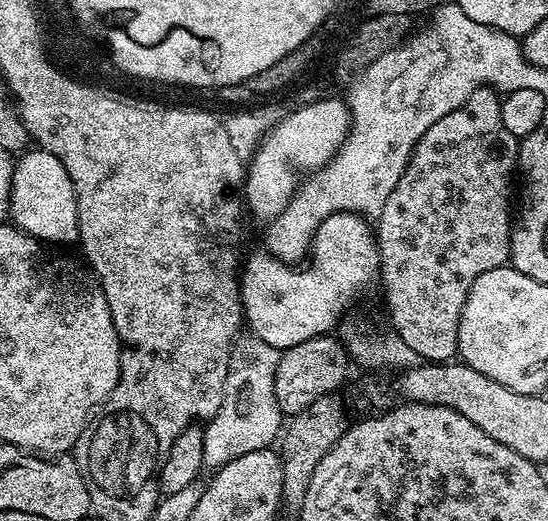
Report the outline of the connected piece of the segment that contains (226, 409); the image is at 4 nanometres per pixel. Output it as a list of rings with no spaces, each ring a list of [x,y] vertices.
[[[252,335],[242,336],[234,345],[223,404],[204,426],[203,455],[210,470],[220,469],[239,455],[270,448],[282,436],[283,414],[275,399],[275,367],[279,367],[281,354],[282,350],[271,347],[263,343],[263,339]]]

